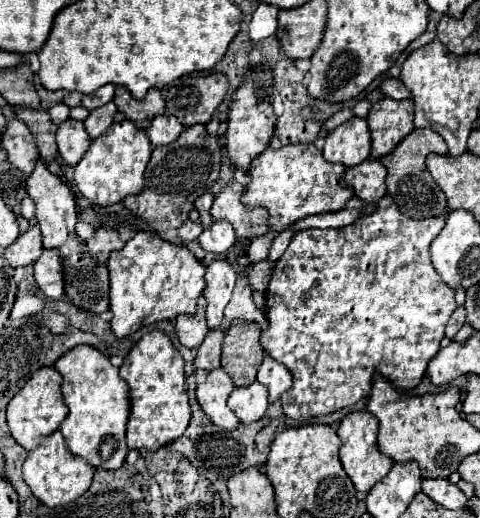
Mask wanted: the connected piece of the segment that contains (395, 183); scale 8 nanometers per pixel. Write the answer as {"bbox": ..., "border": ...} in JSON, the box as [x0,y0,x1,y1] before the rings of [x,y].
{"bbox":[380,129,448,219],"border":[[[414,129],[404,141],[400,141],[400,145],[396,145],[396,149],[392,153],[380,157],[380,163],[388,171],[388,175],[386,175],[388,195],[394,199],[398,209],[412,219],[424,219],[424,217],[440,215],[446,209],[446,197],[444,197],[442,189],[434,183],[430,173],[426,173],[424,159],[428,153],[444,153],[446,155],[448,147],[436,131]]]}

